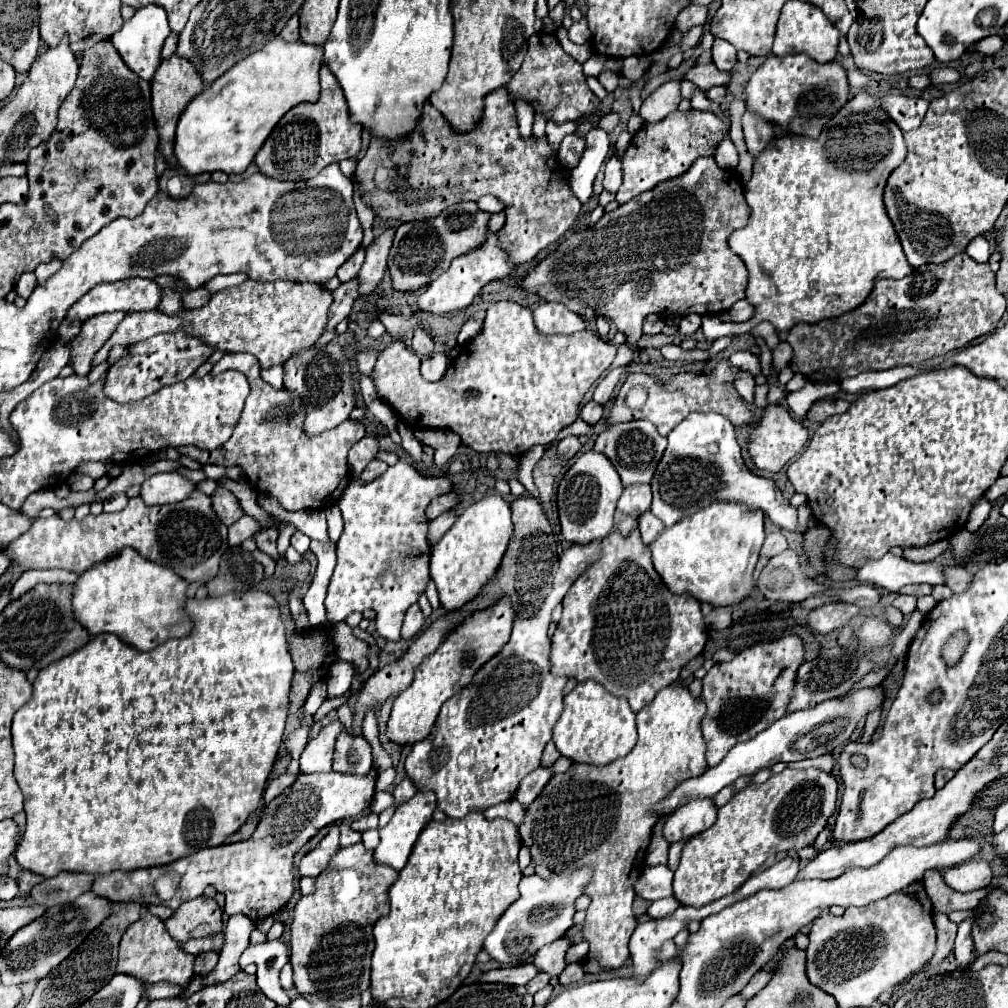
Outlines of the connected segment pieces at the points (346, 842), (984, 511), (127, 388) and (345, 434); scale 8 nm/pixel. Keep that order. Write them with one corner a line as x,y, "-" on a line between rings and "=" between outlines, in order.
342,824
342,826
340,826
340,844
342,844
344,848
354,846
354,844
358,844
360,840
362,840
362,834
352,832
352,830
348,828
348,824
=
980,498
980,500
974,504
972,512
970,512
970,518
968,518
968,522
966,522
966,530
970,530
970,532
978,530
978,528
982,526
982,522
988,518
990,510
992,510
992,506
988,504
988,500
986,500
986,498
=
176,330
170,334
158,334
146,338
138,344
132,344
124,350
122,358
110,366
106,374
106,394
116,402
134,402
158,392
162,386
170,386
190,378
200,364
204,364
214,348
200,342
198,336
188,334
184,330
=
224,354
222,360
218,360
218,364
214,364
210,374
220,374
226,370
238,370
242,372
248,382
250,382
250,396
246,398
242,416
238,426
234,428
234,434
230,436
230,440
226,444
222,444
218,450
198,450
194,446
178,446
176,450
182,456
190,456
194,460
200,460
204,464
216,464
216,466
240,466
242,470
246,470
246,478
250,482
250,486
264,486
264,492
272,498
276,498
280,502
282,508
290,508
290,512
296,510
326,510
330,506
334,506
342,494
342,490
348,486
350,482
350,470
348,470
348,450
366,436
366,428
362,422
358,420
346,420
340,426
326,430
318,436
308,436
302,430
302,418
304,418
304,410
302,410
302,400
296,394
290,394
290,390
282,388
276,390
270,384
266,384
260,378
260,364
252,354

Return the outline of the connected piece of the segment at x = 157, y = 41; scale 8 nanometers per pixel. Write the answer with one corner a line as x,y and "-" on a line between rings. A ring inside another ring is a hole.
150,4
150,6
136,10
136,14
128,22
124,22
122,30
118,34
114,34
112,44
114,44
114,48
118,48
120,56
126,60
126,64
140,78
150,80
156,74
156,70
162,62
162,58
158,60
158,56
162,52
162,46
164,46
164,40
168,38
168,34
170,34
170,26
168,26
168,20
166,20
166,10
162,10
162,6

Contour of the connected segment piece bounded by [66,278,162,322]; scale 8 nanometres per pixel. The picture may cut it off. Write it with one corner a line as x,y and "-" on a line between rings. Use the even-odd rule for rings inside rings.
130,278
114,284
100,284
80,298
70,310
68,320
88,320
108,312
146,312
160,302
160,286
154,280

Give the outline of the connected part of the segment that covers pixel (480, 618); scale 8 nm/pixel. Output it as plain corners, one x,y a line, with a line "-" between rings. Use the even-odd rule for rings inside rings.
502,598
496,606
486,608
482,612
474,612
470,618
466,618
464,624
460,624
440,644
440,648
418,666
414,682
394,700
386,728
388,740
400,746
412,746
414,742
420,742
424,736
428,736
434,728
442,704
458,690
462,690
462,686
468,686
476,670
484,666
510,640
514,616
516,614
510,604
510,598

